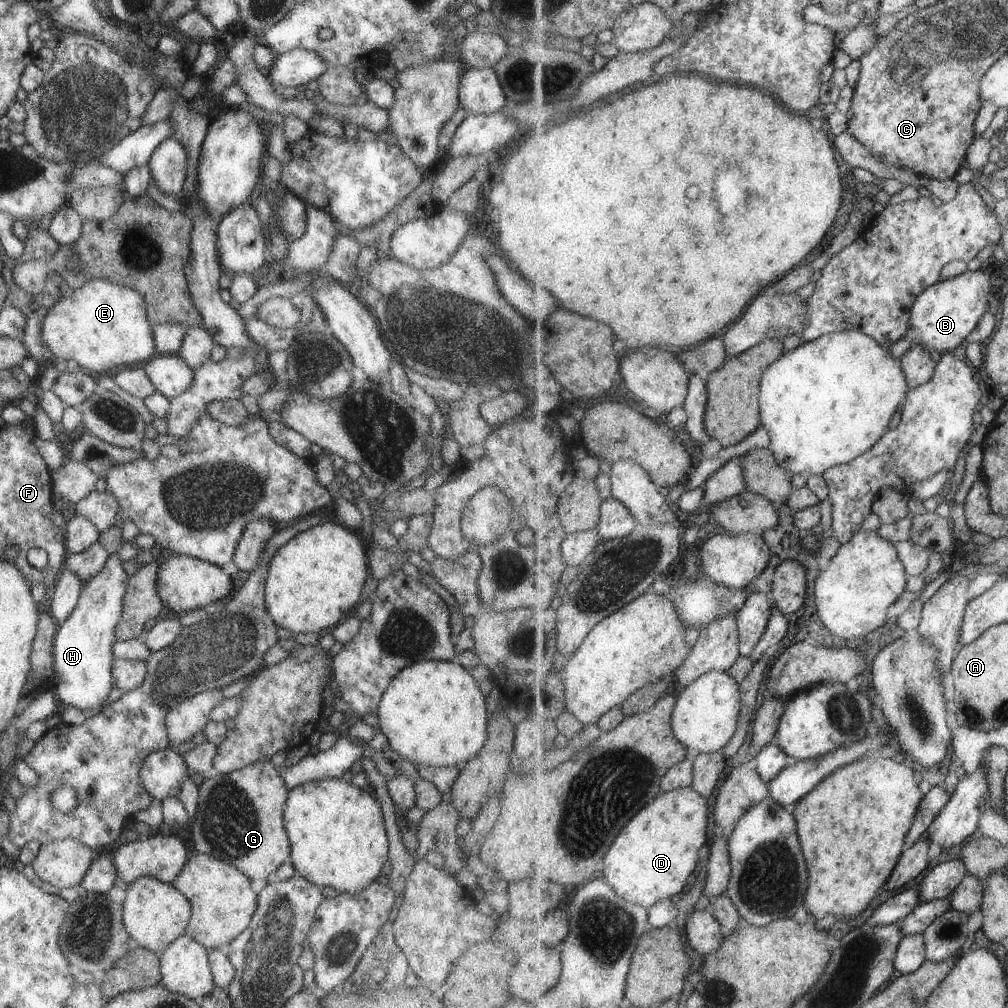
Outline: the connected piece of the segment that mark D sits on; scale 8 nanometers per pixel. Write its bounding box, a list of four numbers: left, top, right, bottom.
[605,786,707,908]

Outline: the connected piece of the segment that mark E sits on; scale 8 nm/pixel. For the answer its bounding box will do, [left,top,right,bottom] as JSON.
[40,279,155,376]

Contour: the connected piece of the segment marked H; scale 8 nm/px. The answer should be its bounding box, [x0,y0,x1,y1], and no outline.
[51,553,128,710]

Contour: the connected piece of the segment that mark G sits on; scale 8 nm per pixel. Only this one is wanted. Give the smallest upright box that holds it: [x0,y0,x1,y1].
[191,760,289,880]

